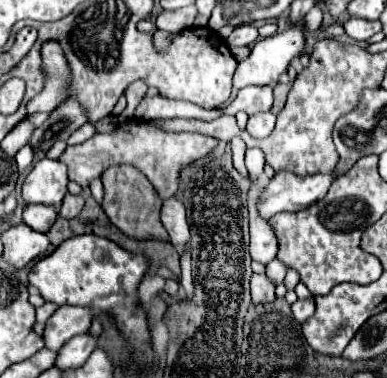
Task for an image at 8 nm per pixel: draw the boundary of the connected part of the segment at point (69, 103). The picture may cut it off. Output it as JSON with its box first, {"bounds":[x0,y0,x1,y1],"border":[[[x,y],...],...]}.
{"bounds":[30,98,88,152],"border":[[[68,98],[54,112],[50,112],[48,120],[40,128],[36,128],[30,138],[30,146],[34,150],[46,152],[56,140],[68,140],[68,136],[86,122],[88,116],[84,116],[84,108],[80,108],[76,100]]]}

